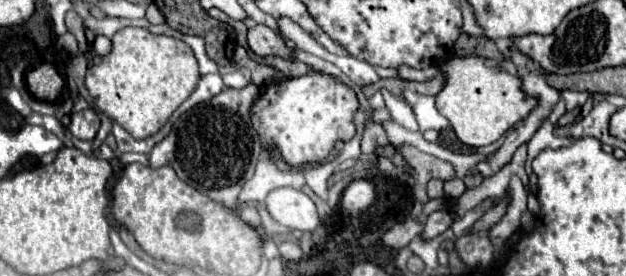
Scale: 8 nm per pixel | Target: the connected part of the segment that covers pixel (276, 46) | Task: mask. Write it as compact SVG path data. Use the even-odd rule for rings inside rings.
M253 24L249 28L249 36L247 36L247 44L251 48L251 52L255 52L257 56L281 56L285 60L293 58L293 48L289 48L285 44L285 40L281 38L279 32L271 30L269 26L263 24Z

